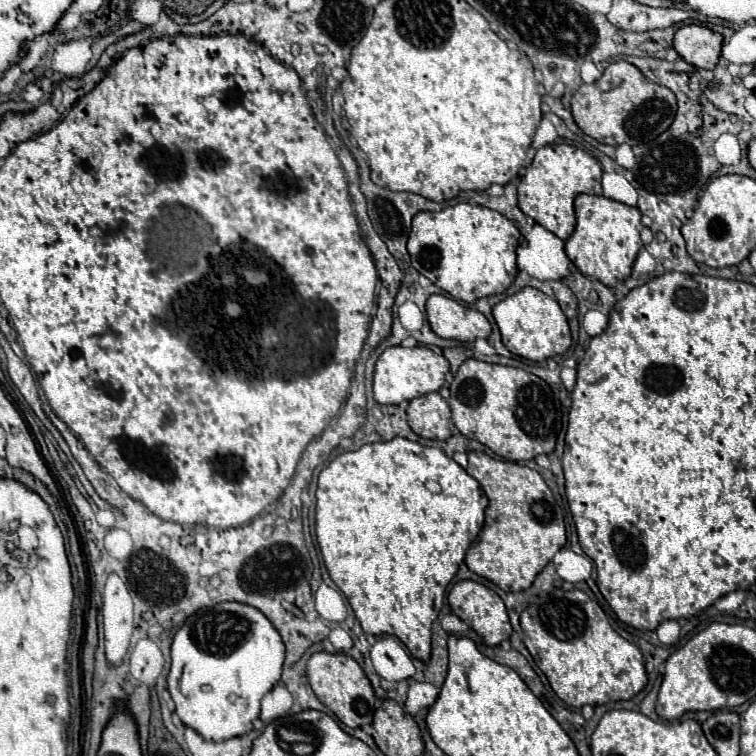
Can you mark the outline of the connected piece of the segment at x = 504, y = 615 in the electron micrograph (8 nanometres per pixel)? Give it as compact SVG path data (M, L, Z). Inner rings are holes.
M460 580L452 586L450 594L448 594L448 602L450 602L450 608L452 612L464 620L472 630L476 630L484 642L488 646L498 646L502 640L508 640L510 634L512 634L512 626L510 626L510 618L508 618L508 612L506 612L506 606L502 602L502 598L492 592L490 588L474 582L474 580Z

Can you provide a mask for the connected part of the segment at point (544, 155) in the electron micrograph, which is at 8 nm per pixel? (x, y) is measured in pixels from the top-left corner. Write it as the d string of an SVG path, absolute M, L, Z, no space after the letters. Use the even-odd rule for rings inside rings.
M550 144L536 152L532 166L518 184L518 208L536 224L566 240L576 226L574 198L578 194L602 194L602 168L596 158L570 144Z

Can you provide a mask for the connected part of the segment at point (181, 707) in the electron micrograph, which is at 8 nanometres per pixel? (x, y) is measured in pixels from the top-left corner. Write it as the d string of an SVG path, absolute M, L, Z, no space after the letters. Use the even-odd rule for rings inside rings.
M222 602L222 604L216 604L212 608L198 610L176 632L174 642L172 642L172 668L170 668L170 674L168 674L168 692L170 692L170 696L172 696L174 704L176 704L178 718L186 726L194 728L202 738L206 738L210 742L222 742L222 740L228 740L228 738L234 738L234 736L242 736L242 734L252 730L252 722L260 714L260 700L262 700L264 694L268 694L274 688L274 684L278 684L280 674L282 674L282 664L284 664L284 642L282 642L280 632L274 628L274 624L258 608L254 608L250 604L244 604L244 602Z

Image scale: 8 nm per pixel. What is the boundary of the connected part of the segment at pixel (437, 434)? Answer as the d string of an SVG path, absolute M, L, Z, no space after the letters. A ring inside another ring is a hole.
M438 392L414 398L406 412L408 412L408 426L422 438L446 440L454 434L454 424L450 420L450 406Z

